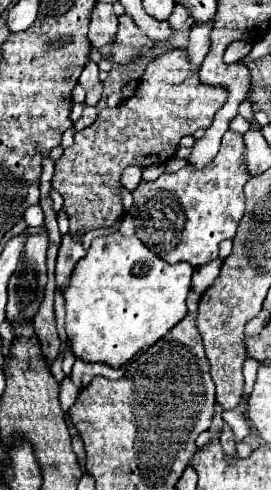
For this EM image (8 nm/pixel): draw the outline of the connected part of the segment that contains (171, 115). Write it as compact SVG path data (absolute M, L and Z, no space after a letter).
M169 49L155 61L151 61L133 93L133 97L125 99L115 109L101 109L97 121L75 133L75 143L63 151L63 155L55 161L55 175L51 179L53 189L63 197L63 211L69 217L69 235L73 239L83 237L91 229L111 229L121 223L123 203L121 203L121 173L129 165L137 165L141 169L151 165L167 163L175 157L179 149L179 141L185 135L193 135L197 129L205 129L211 125L215 113L225 105L227 91L223 87L211 87L199 81L199 71L191 67L189 55L183 49Z

